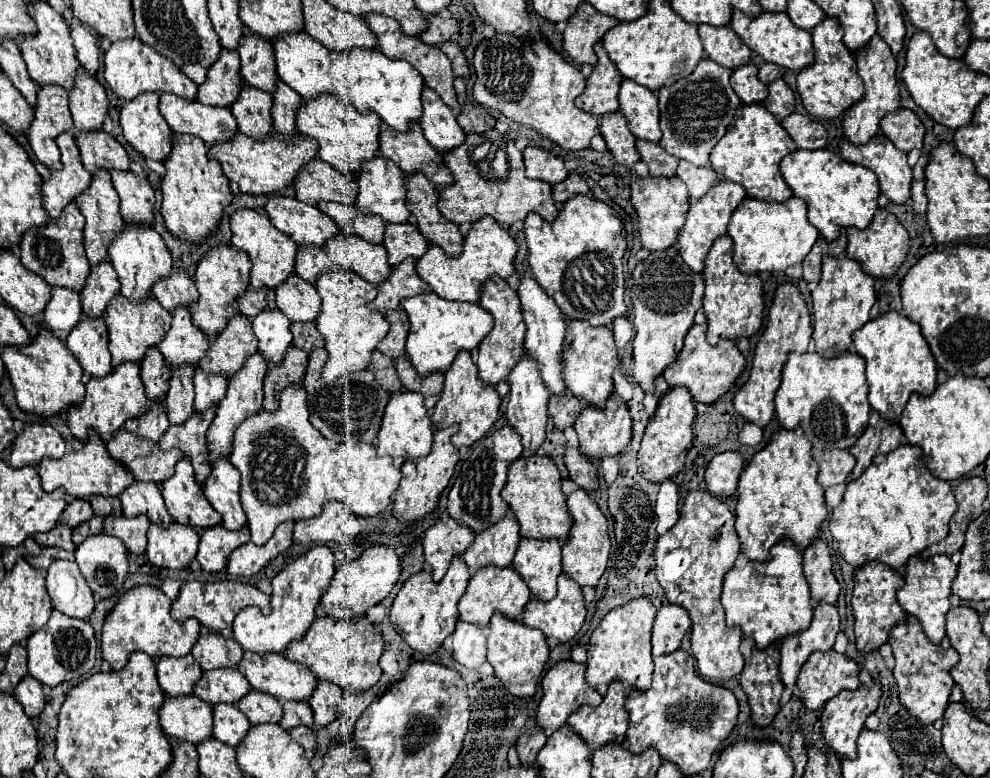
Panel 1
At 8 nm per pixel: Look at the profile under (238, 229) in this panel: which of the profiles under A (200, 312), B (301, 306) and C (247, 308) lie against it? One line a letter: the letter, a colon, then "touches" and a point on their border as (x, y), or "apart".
A: touches (249, 259)
B: touches (284, 281)
C: touches (262, 287)

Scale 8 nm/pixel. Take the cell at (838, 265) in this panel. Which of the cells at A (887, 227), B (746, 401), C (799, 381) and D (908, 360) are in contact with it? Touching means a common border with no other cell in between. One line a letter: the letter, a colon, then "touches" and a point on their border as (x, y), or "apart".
A: touches (861, 265)
B: touches (812, 325)
C: touches (833, 354)
D: touches (856, 331)

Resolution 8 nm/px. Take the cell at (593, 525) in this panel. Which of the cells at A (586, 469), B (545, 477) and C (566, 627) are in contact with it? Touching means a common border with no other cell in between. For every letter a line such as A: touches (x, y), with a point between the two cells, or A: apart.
A: touches (585, 490)
B: touches (570, 516)
C: touches (572, 579)

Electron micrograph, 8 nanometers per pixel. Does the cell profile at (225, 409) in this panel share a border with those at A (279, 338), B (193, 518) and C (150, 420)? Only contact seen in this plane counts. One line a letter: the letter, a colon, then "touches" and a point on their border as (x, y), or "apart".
A: touches (263, 356)
B: apart
C: apart

